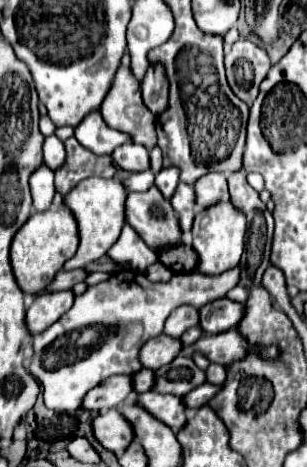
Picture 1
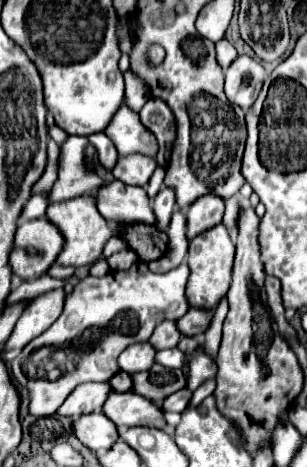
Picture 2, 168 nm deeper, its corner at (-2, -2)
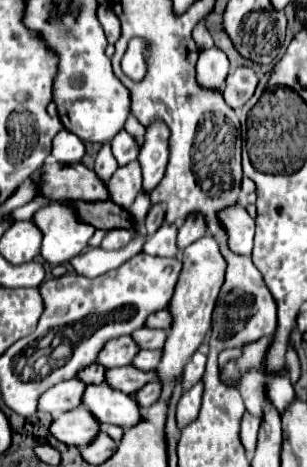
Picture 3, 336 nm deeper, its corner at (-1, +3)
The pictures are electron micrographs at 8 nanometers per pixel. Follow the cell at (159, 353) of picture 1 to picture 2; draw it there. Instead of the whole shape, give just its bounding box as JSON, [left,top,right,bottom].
[116,342,154,374]

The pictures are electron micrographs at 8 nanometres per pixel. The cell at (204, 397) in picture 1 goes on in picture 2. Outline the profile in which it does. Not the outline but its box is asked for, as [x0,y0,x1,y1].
[162,388,192,412]

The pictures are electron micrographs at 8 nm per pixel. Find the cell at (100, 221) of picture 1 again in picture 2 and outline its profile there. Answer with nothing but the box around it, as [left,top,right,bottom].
[46,194,112,266]

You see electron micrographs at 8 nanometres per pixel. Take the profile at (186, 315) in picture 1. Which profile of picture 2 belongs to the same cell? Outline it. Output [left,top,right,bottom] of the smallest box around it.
[148,320,180,350]

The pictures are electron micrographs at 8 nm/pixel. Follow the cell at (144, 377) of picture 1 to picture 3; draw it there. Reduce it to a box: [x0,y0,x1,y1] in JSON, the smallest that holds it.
[79,363,107,385]

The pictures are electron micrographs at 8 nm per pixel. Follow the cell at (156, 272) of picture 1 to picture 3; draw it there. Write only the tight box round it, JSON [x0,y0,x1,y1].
[143,223,179,257]

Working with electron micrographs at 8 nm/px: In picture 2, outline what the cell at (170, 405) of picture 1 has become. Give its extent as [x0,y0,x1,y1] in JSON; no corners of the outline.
[102,390,166,430]

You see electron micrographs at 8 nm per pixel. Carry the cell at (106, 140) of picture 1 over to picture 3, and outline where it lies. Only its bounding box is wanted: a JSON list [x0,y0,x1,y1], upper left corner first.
[95,143,119,179]

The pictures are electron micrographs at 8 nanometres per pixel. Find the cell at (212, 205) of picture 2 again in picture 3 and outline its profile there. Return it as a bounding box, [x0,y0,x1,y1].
[177,215,207,251]

